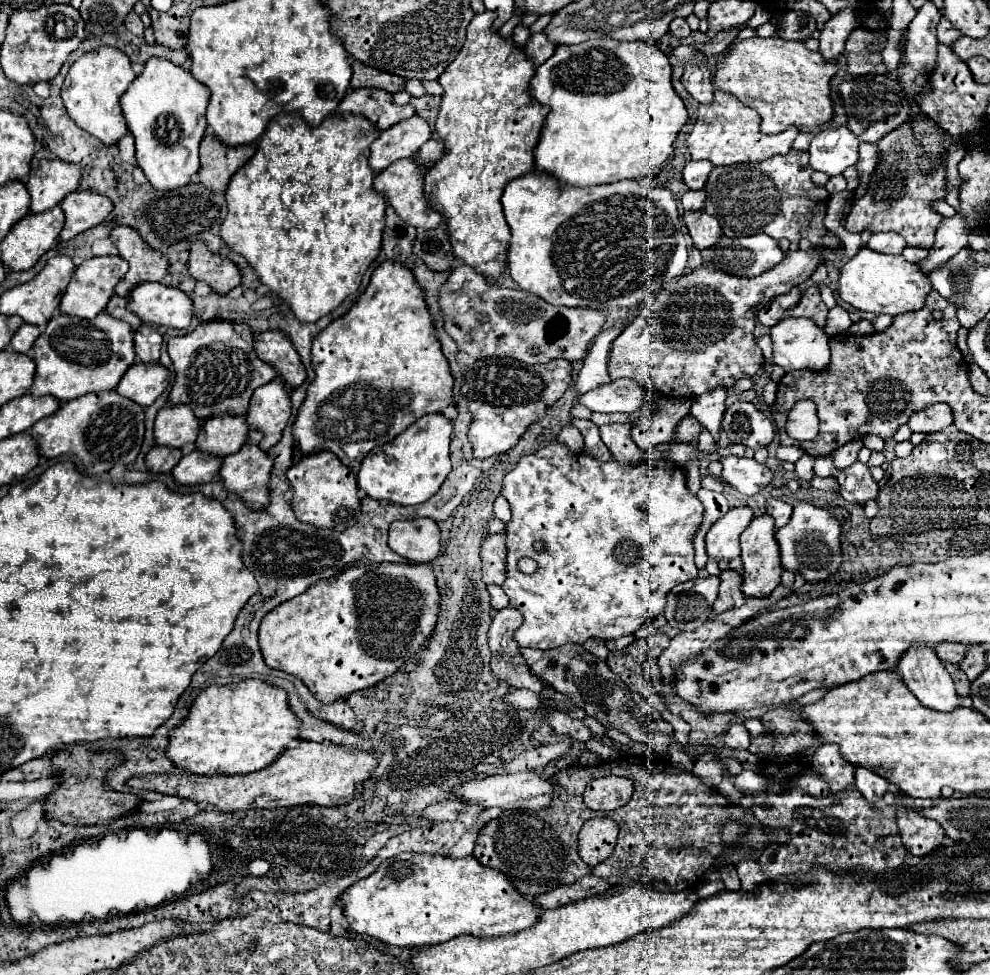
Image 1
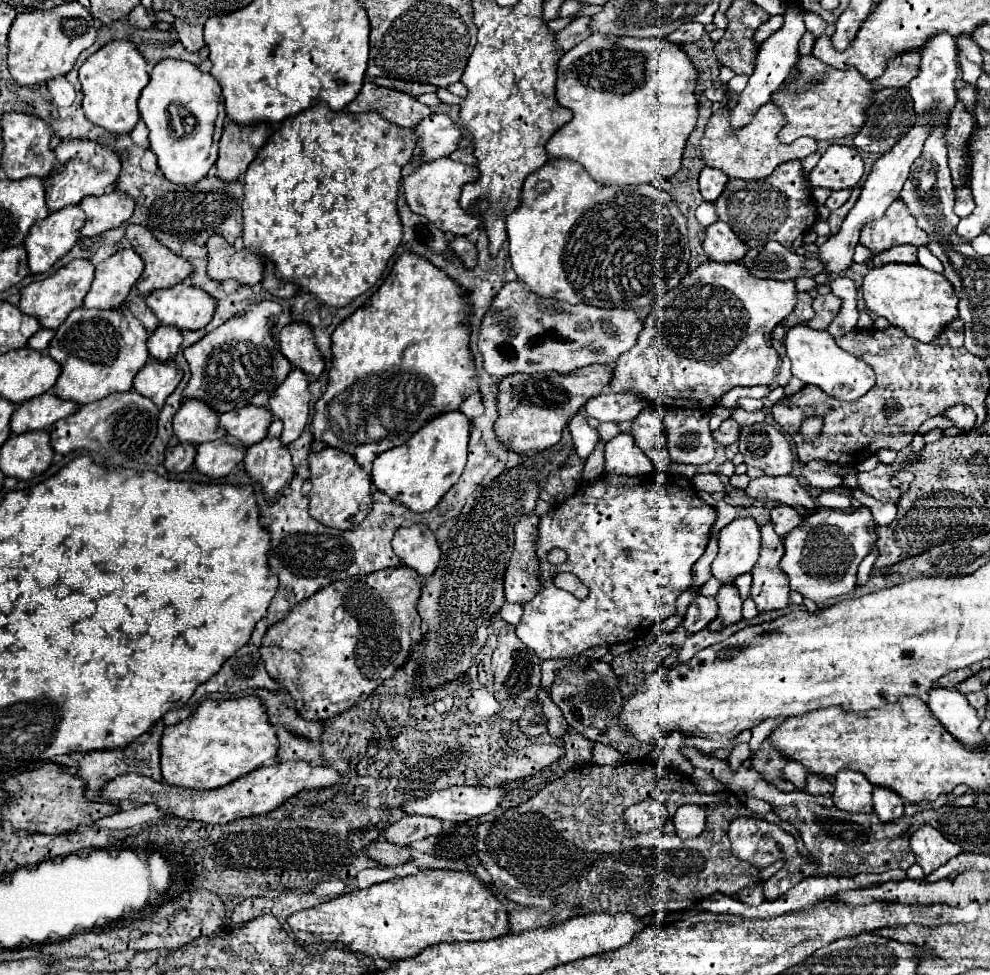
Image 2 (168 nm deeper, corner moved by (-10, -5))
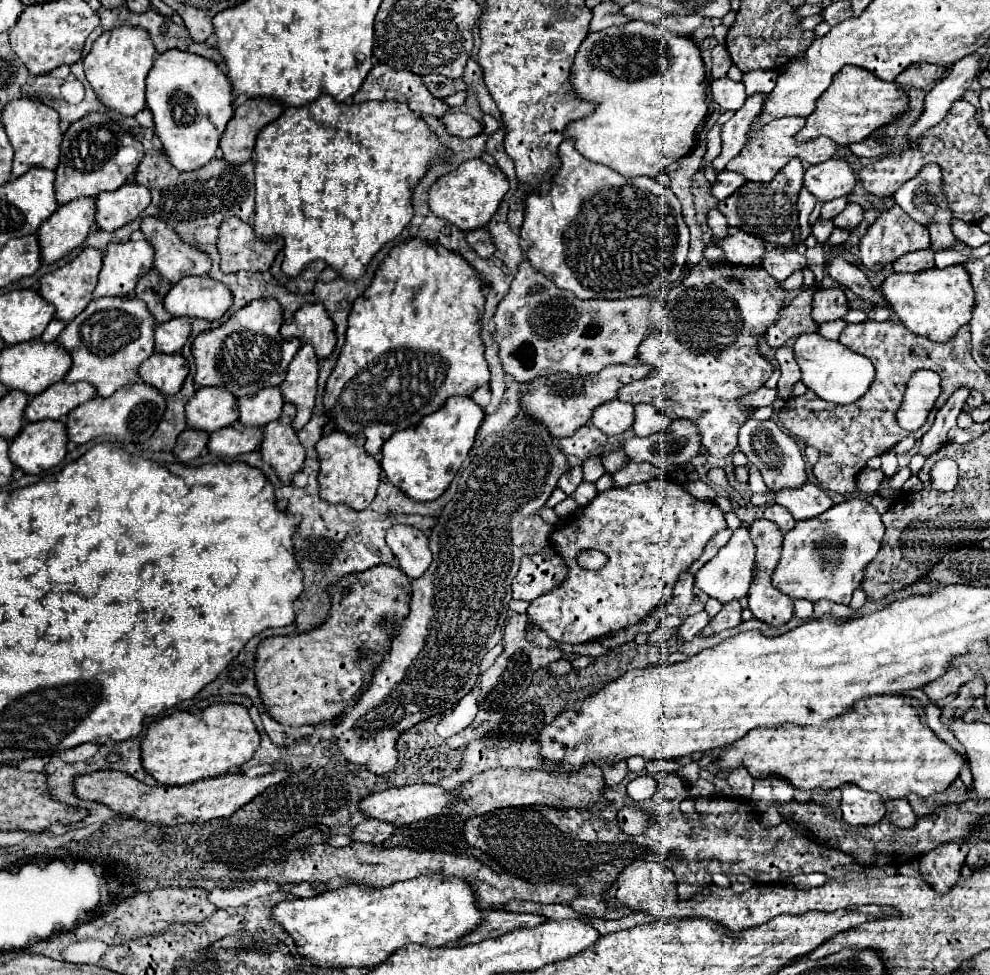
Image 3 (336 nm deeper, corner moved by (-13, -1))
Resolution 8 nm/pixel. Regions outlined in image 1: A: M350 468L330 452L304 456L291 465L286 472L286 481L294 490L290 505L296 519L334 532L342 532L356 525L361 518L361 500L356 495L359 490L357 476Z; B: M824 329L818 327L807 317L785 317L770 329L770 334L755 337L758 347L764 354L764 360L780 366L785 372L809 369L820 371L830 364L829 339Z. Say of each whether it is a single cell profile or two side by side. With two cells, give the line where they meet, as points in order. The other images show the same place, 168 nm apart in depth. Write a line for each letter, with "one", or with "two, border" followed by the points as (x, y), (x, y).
A: one
B: two, border (769, 334), (772, 344), (769, 361)

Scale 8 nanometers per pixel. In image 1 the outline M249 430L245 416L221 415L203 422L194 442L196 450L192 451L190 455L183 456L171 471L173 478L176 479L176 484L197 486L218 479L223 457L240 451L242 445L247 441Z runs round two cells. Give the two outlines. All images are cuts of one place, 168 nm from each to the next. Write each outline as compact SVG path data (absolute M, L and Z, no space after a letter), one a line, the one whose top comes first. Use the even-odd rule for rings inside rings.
M221 415L202 423L194 442L197 451L214 457L227 457L238 453L246 443L250 428L245 416Z
M192 451L183 456L171 474L179 485L202 485L218 479L223 458L214 457L202 451Z

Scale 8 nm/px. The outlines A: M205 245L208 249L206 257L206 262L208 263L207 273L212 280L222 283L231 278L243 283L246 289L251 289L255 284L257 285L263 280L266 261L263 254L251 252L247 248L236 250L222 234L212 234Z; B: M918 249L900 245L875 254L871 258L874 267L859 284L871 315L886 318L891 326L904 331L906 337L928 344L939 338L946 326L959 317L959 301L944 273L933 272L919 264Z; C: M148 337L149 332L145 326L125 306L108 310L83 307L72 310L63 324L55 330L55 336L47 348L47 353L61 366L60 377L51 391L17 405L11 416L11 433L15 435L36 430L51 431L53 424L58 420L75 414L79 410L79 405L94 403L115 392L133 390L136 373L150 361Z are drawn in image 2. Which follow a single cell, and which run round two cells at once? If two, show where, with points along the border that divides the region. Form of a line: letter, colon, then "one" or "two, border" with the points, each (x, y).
A: one
B: two, border (918, 263), (901, 264), (890, 262), (874, 267)
C: two, border (51, 390), (63, 399), (71, 399), (79, 404)

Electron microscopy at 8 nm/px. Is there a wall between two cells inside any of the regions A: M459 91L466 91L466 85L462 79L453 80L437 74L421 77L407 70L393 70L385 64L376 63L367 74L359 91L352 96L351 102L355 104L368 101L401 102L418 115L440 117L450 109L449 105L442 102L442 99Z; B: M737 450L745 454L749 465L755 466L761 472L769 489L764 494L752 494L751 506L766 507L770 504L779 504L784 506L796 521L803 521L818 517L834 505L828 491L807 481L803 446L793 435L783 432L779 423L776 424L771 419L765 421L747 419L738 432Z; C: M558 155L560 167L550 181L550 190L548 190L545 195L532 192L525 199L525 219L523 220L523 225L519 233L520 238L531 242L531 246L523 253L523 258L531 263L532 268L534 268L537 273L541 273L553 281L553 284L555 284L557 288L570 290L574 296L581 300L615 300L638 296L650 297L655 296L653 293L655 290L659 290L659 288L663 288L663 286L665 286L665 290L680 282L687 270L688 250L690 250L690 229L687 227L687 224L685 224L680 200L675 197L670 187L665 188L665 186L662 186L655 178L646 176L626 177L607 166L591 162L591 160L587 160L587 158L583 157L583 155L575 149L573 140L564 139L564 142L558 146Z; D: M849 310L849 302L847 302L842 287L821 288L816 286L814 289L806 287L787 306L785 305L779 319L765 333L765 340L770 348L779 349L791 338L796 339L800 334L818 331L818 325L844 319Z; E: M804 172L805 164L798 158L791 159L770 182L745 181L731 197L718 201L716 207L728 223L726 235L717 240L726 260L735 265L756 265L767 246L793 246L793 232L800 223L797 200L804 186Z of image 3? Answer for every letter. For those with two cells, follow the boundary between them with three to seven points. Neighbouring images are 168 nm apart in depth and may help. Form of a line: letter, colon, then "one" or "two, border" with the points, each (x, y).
A: two, border (422, 77), (422, 83), (436, 97), (441, 99)
B: two, border (808, 481), (796, 488), (780, 488), (777, 491), (769, 490)
C: one
D: two, border (814, 289), (811, 302), (811, 316), (818, 324)
E: two, border (728, 227), (732, 225), (752, 235), (757, 235), (767, 245)

